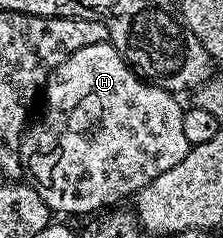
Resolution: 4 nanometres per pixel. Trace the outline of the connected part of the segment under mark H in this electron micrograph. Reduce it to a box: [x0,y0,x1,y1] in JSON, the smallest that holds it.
[21,42,191,216]

